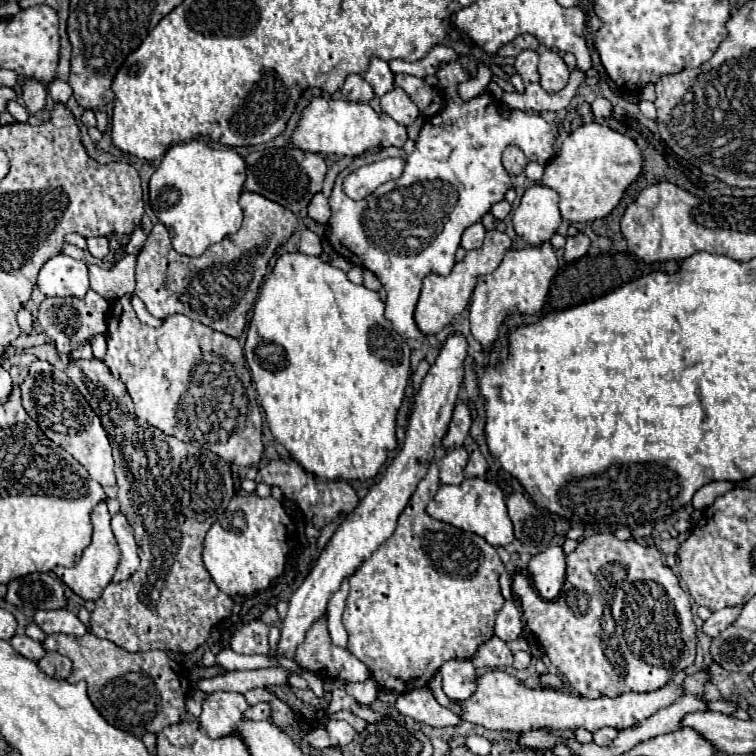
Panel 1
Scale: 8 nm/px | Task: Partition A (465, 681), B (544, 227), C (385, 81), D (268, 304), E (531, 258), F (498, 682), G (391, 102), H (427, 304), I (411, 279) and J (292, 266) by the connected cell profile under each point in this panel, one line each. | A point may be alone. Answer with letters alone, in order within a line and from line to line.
A
B
C
D J
E
F
G
H
I

